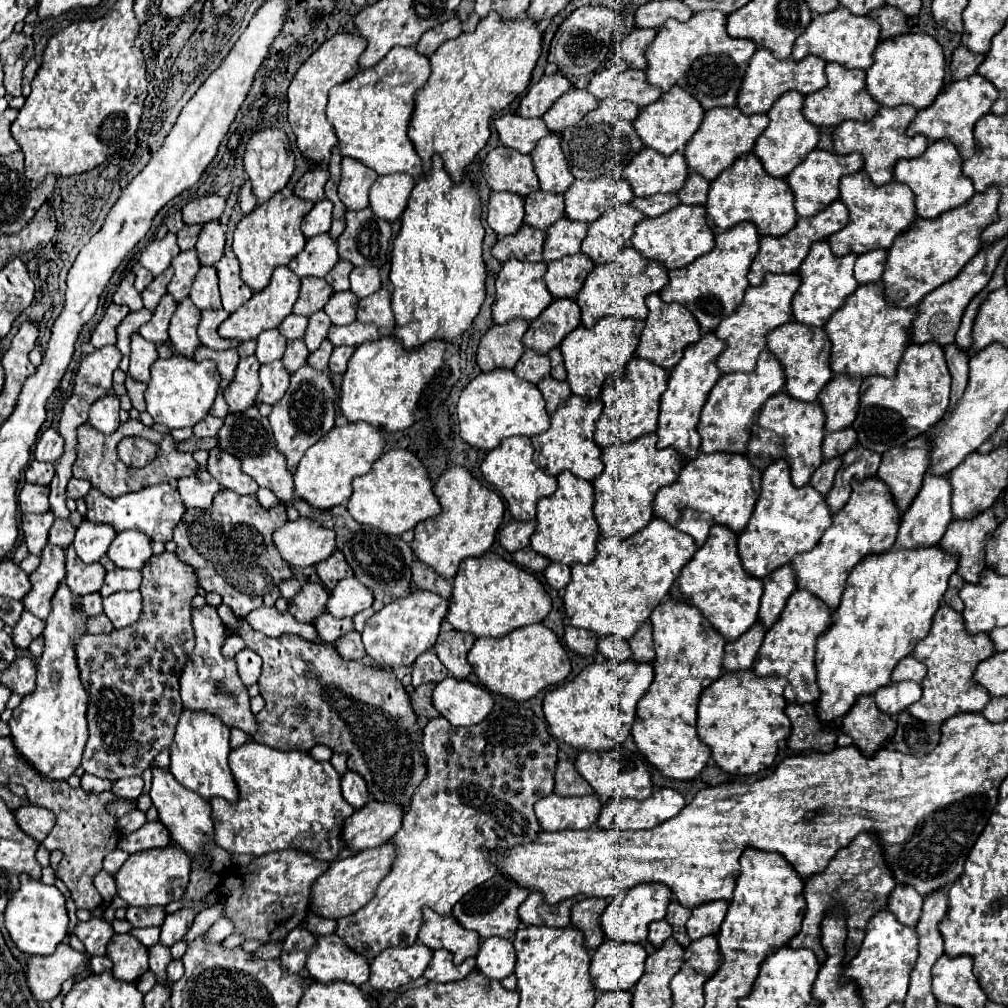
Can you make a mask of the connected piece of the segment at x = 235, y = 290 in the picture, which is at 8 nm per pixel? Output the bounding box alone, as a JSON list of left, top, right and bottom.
[215,255,253,313]

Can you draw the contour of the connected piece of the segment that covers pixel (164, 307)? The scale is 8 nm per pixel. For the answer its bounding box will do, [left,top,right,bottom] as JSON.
[139,293,177,345]

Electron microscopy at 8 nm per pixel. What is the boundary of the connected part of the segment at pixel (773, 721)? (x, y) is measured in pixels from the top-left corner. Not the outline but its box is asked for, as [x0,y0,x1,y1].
[697,669,791,775]

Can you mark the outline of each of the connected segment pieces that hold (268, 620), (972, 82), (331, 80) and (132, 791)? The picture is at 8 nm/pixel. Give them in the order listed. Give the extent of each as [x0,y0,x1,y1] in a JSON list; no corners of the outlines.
[[245,607,319,641],[907,75,997,159],[287,33,367,165],[111,777,143,799]]

